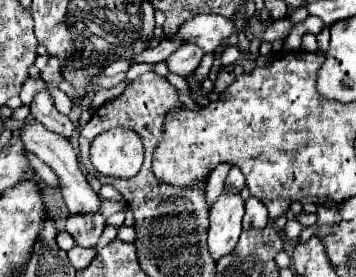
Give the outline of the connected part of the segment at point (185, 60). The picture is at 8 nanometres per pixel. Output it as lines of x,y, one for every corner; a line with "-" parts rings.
183,44
179,50
175,50
173,56
167,58
167,66
169,66
169,72
173,72
173,74
189,76
191,72
195,72
201,58
203,58
203,52
199,46

